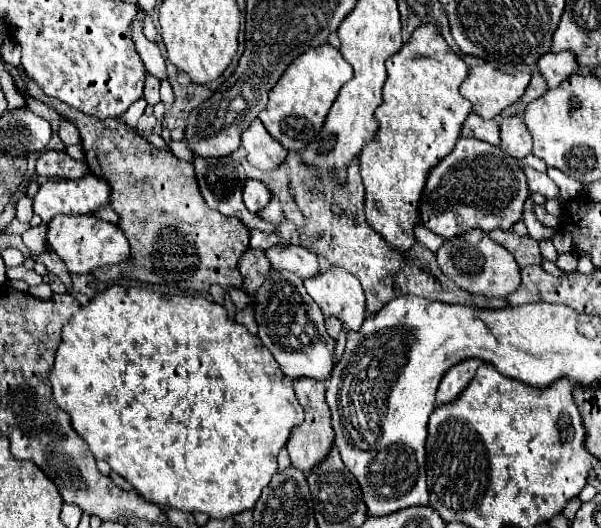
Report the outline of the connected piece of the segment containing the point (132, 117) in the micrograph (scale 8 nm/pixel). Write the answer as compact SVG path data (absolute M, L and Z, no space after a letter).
M138 99L120 119L126 119L126 123L130 123L130 129L136 129L136 123L138 123L140 115L144 113L144 109L146 109L146 101L144 99Z

